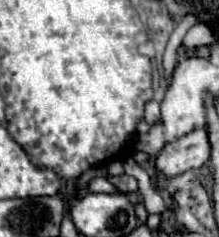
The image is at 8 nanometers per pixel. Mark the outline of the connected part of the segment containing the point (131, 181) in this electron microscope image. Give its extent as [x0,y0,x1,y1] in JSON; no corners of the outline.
[108,175,138,191]

